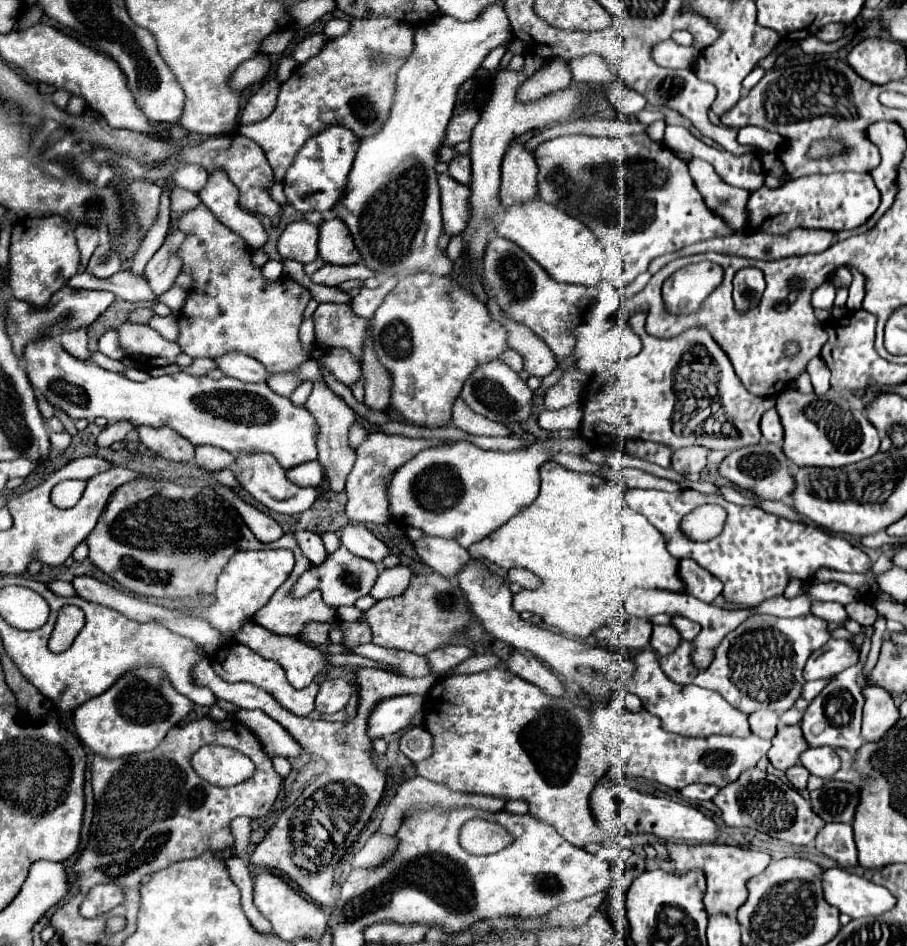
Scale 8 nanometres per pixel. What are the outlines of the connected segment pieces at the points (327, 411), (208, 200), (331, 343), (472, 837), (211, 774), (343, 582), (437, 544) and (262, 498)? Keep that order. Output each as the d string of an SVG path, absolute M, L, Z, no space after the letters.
M313 381L313 391L311 391L305 407L307 407L307 411L311 411L311 415L315 415L317 423L319 423L319 463L323 465L323 469L327 473L329 487L333 491L343 491L345 479L355 463L355 451L347 443L349 429L355 423L355 411L341 397L337 397L323 381Z
M215 171L209 175L207 187L203 187L199 197L223 225L241 235L247 245L257 251L267 243L269 235L257 215L239 207L237 193L237 187L227 179L227 175L223 171Z
M323 303L313 313L315 337L325 349L347 347L357 359L361 359L363 337L367 333L369 321L357 317L347 303Z
M471 819L461 827L459 833L461 847L473 855L487 855L505 849L513 837L503 825L485 819Z
M215 745L201 747L193 755L193 769L211 785L231 787L247 781L255 773L255 765L237 750Z
M341 545L335 553L327 555L327 559L319 567L311 565L307 569L307 573L303 573L299 577L299 583L295 583L295 595L305 595L307 591L318 589L321 591L327 605L333 605L335 609L341 606L352 606L355 605L355 601L359 597L369 594L375 579L377 579L377 575L379 575L379 571L377 571L377 567L371 561L353 555L351 551L347 551Z
M421 537L413 543L415 553L443 577L457 577L459 569L471 561L467 549L459 543L441 537Z
M255 453L255 455L237 455L237 461L235 461L235 477L237 481L241 483L243 489L247 489L259 503L267 505L271 511L277 511L277 513L287 513L287 515L295 515L295 513L303 513L307 511L313 501L317 499L319 491L317 489L311 489L311 487L297 487L295 483L291 483L287 477L285 477L285 469L279 467L279 463L267 455L267 453Z

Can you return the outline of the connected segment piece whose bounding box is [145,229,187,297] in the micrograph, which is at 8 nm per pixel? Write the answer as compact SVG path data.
M179 229L171 231L165 237L163 247L151 257L151 261L145 267L145 279L149 281L149 287L155 291L155 297L161 297L165 291L169 291L175 283L175 277L181 271L181 261L175 255L175 249L183 243L187 235Z

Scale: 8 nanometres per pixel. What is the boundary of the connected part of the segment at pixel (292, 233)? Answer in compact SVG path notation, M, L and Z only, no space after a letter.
M295 221L289 223L279 237L277 249L283 259L293 259L301 263L311 263L319 257L317 249L319 241L319 229L307 221Z

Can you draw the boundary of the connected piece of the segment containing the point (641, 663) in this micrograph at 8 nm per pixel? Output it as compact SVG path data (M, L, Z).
M653 649L639 651L635 655L635 663L637 663L637 671L629 681L625 681L625 691L635 693L643 701L643 707L649 713L655 713L663 721L665 731L679 733L679 735L693 735L693 737L695 735L703 737L703 735L713 735L713 733L735 735L735 737L751 735L749 721L747 721L749 715L731 707L715 691L701 689L695 685L677 685L677 683L669 681L667 675L661 671L657 655Z

